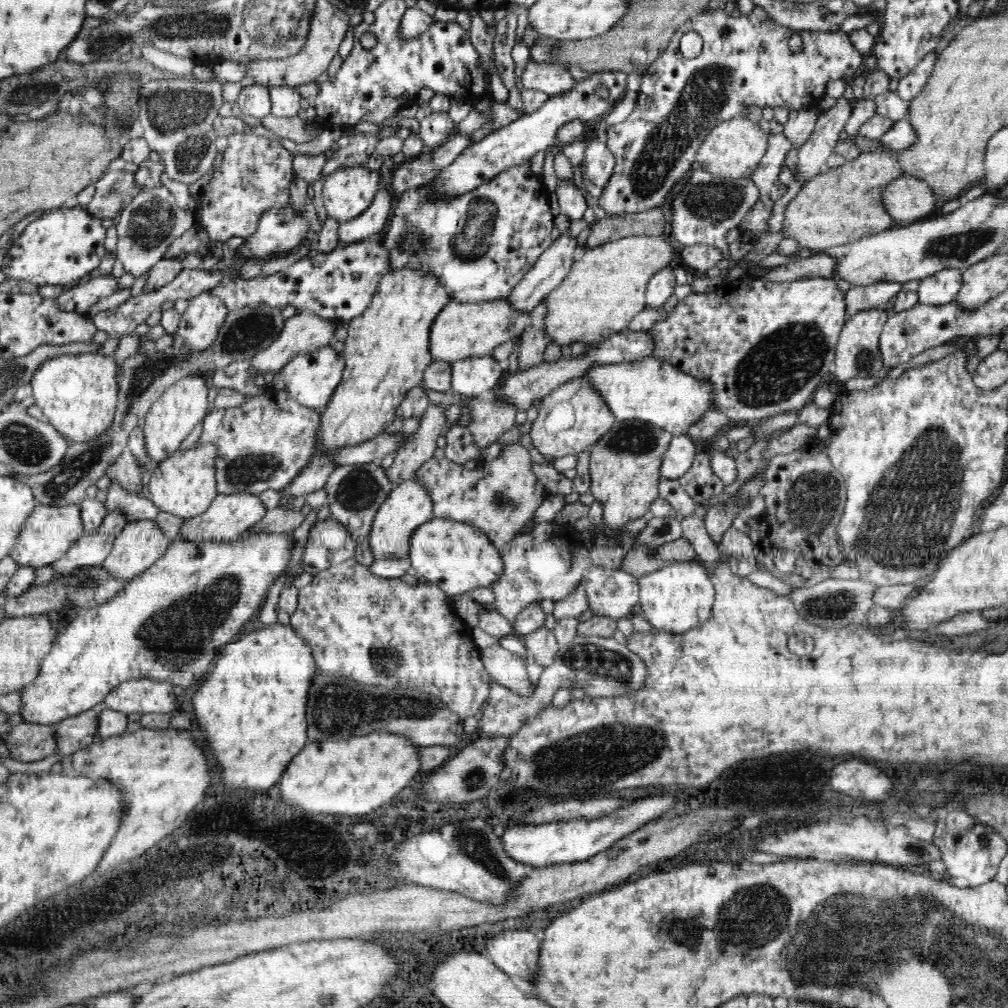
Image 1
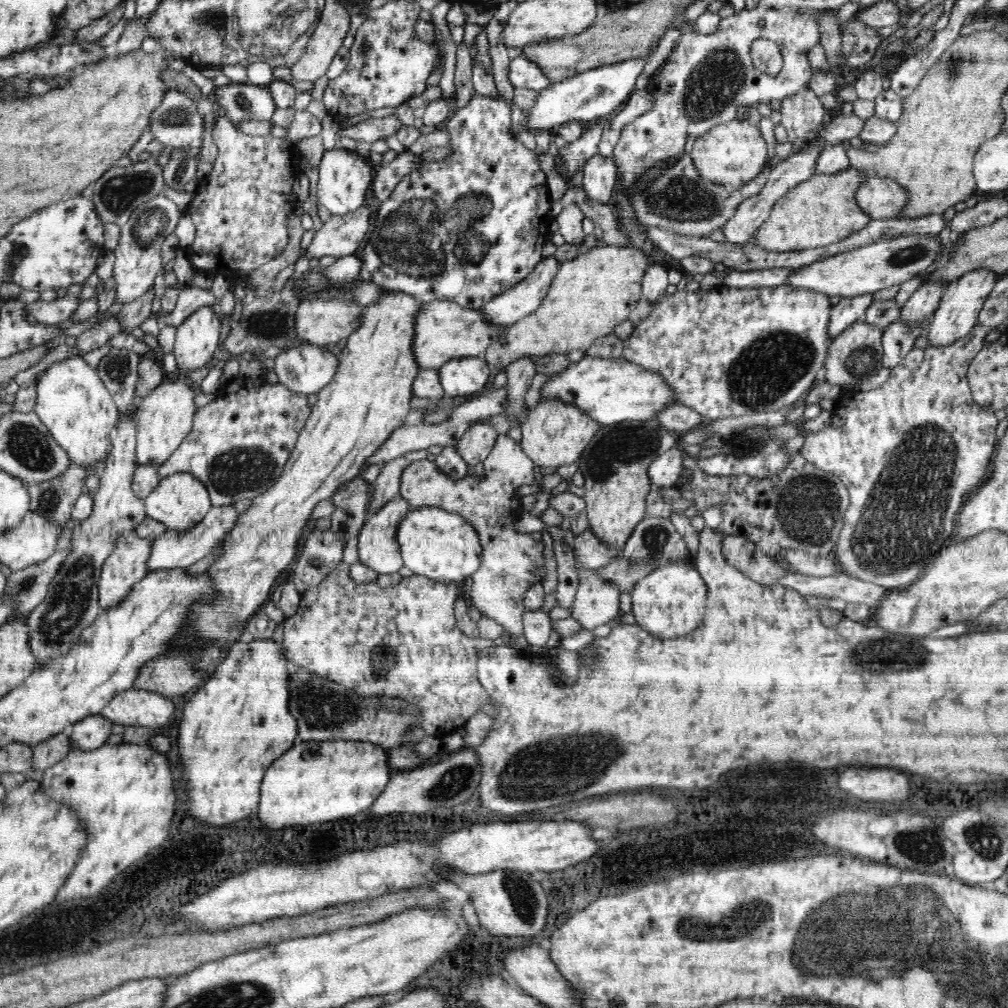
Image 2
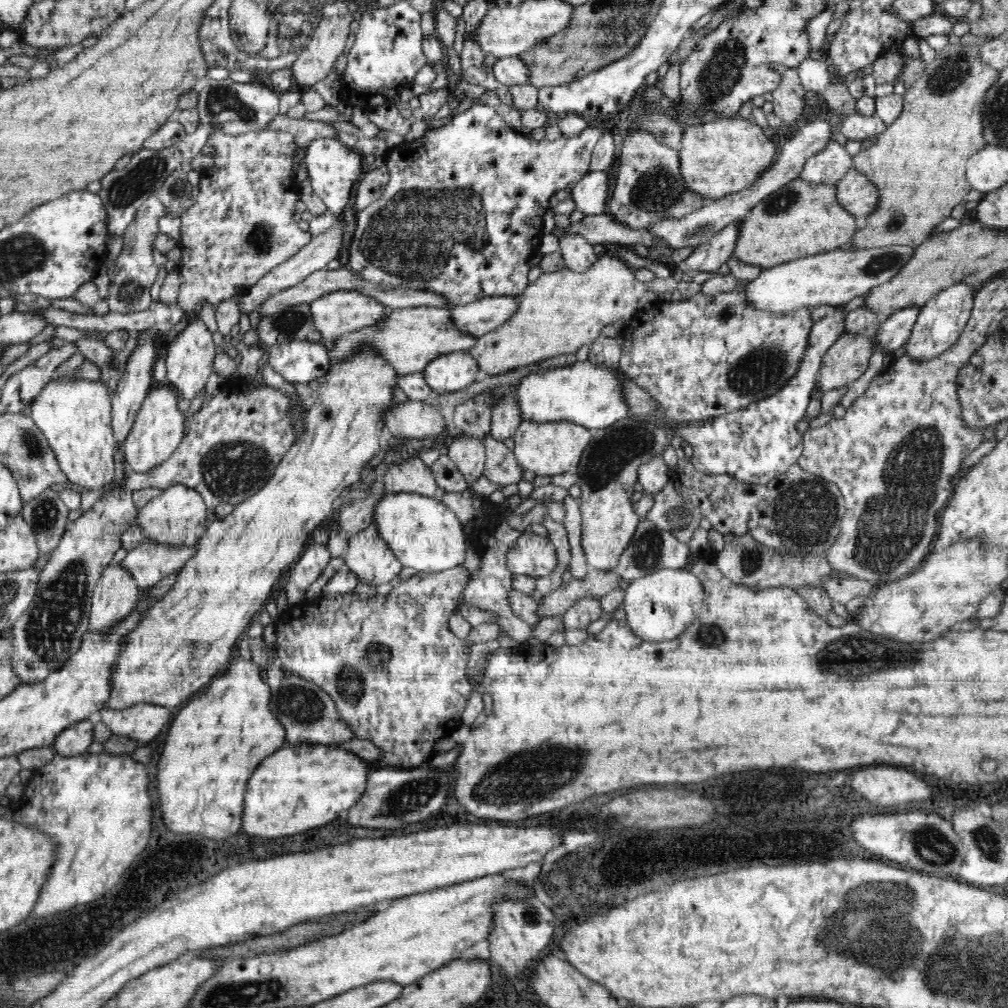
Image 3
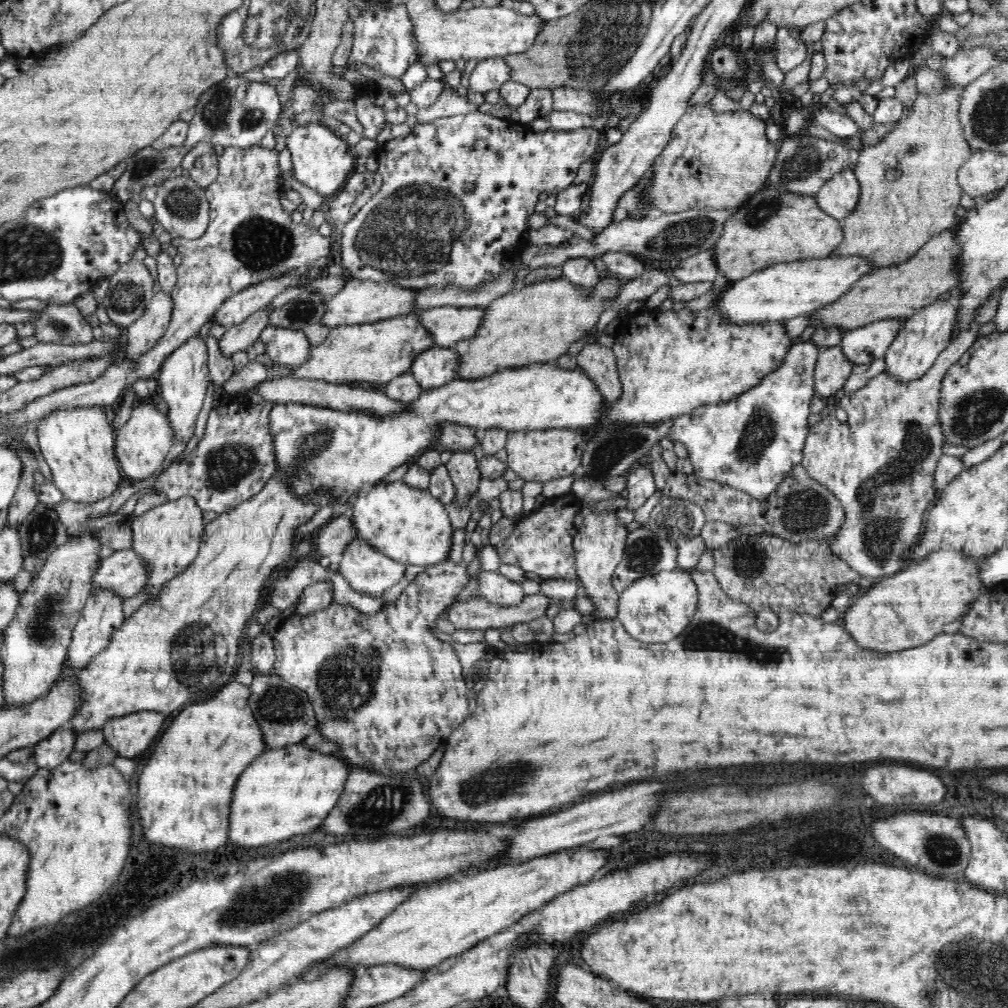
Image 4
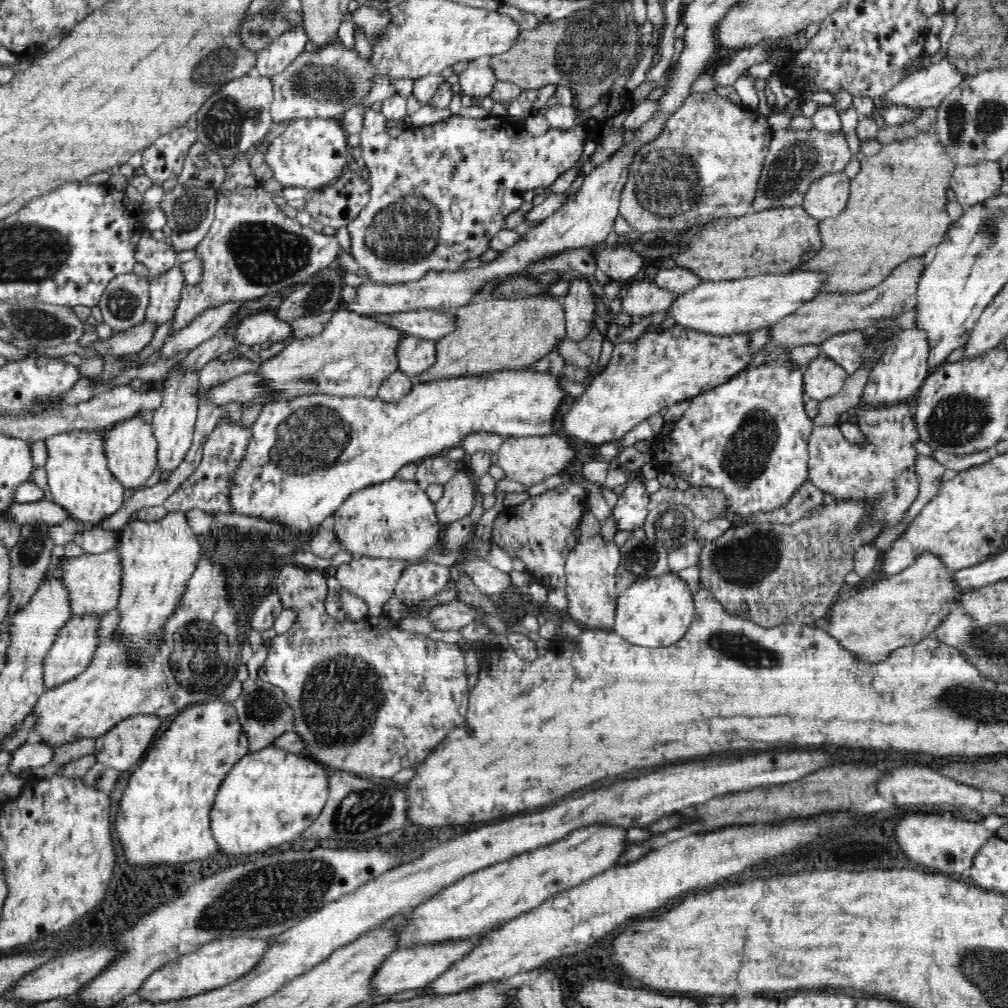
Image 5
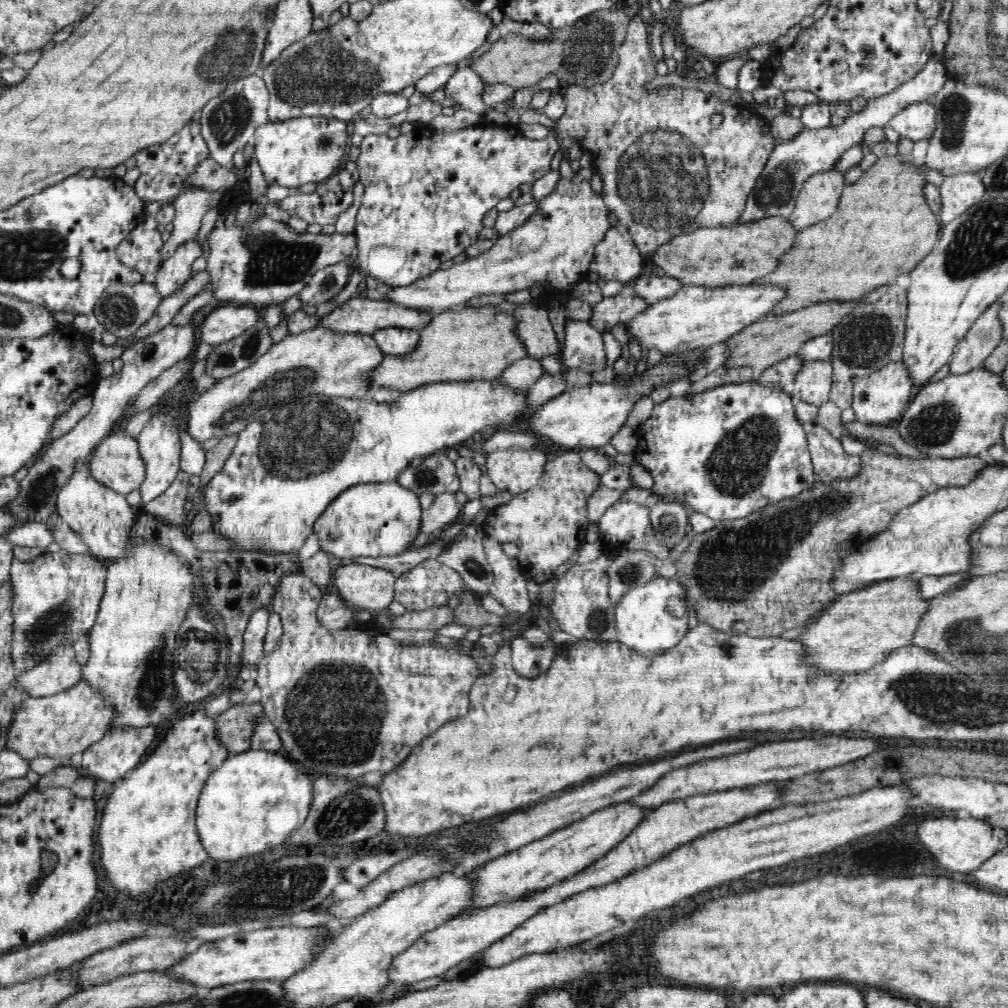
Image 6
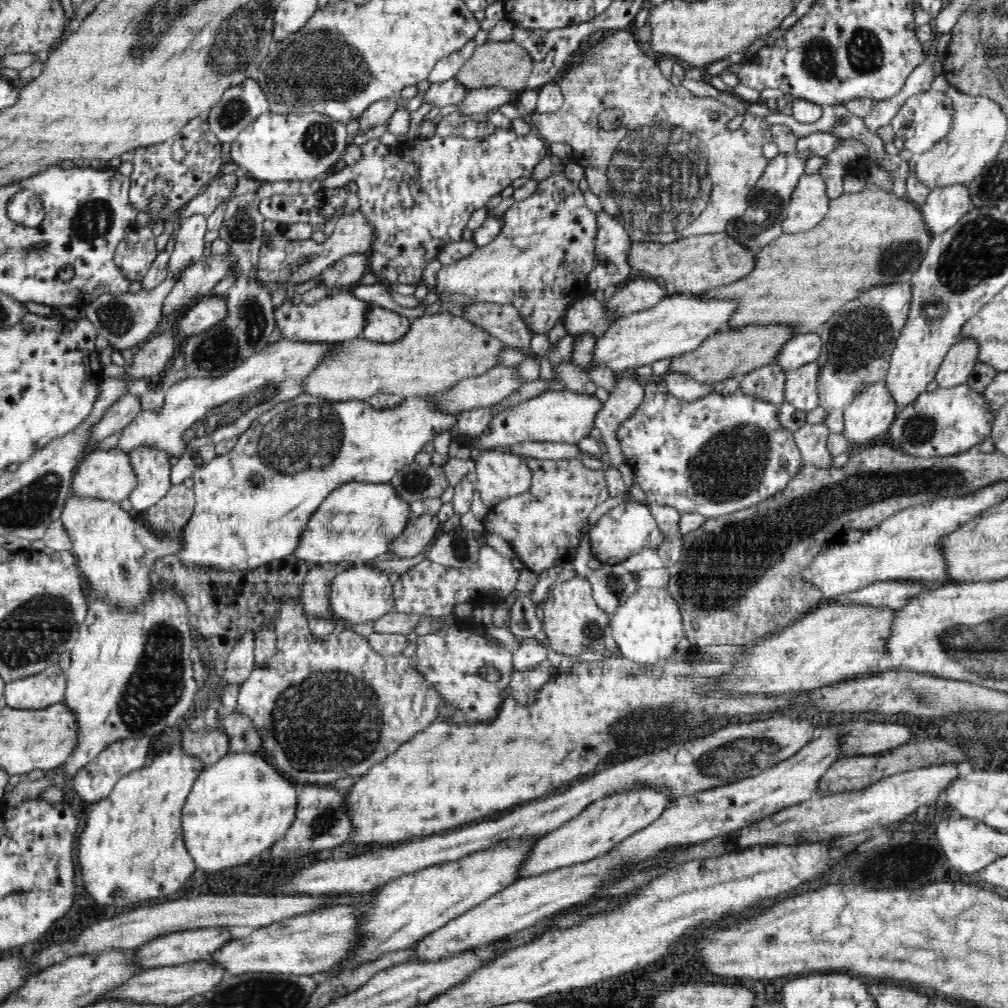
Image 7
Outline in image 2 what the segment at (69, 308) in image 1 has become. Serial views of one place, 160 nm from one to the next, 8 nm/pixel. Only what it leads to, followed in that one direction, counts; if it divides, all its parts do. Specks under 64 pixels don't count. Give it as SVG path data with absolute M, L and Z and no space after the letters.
M71 289L65 298L56 298L52 302L42 300L26 306L26 321L32 325L58 325L74 314L80 304L80 292Z

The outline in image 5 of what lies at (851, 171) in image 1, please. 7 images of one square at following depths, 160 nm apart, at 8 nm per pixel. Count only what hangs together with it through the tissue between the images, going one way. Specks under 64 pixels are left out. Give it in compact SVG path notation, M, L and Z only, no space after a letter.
M801 205L751 211L738 218L718 218L701 226L687 247L675 256L677 266L696 274L702 282L733 281L758 274L784 274L796 270L806 259L811 259L822 246L819 221L812 218Z

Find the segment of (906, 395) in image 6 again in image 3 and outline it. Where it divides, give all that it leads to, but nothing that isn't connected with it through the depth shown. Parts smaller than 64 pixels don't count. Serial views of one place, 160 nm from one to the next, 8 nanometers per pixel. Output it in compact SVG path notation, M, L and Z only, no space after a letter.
M956 284L926 301L905 344L905 354L913 360L924 360L924 358L934 358L950 349L958 341L960 333L970 319L974 308L974 298L980 287L972 287L972 284Z

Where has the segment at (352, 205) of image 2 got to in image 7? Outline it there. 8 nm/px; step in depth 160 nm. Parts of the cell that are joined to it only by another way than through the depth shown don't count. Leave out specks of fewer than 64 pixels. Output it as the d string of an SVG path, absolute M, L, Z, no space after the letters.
M271 110L255 118L231 142L230 158L247 176L261 182L314 181L316 176L336 164L350 142L346 124L326 115L274 113Z

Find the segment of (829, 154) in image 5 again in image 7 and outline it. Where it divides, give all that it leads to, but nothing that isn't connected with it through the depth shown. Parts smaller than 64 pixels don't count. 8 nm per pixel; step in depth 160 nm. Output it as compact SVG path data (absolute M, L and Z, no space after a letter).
M797 151L790 154L779 152L777 156L770 159L766 170L748 193L744 214L728 221L726 234L754 253L772 242L774 238L778 238L783 233L782 221L786 218L793 190L796 188L799 178L804 174L805 162L809 158L808 154Z

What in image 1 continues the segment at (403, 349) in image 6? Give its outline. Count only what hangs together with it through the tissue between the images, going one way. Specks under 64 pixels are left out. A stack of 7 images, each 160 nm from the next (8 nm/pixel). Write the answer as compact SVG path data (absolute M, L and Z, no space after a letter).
M490 356L451 363L451 387L463 396L485 397L505 378L506 371Z

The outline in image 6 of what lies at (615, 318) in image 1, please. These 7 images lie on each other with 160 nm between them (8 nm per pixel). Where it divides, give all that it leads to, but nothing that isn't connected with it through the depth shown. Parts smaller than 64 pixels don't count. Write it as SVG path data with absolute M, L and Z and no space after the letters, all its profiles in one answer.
M463 306L457 310L435 314L434 318L430 320L430 324L420 331L420 342L414 352L410 352L406 356L386 354L380 366L369 372L370 390L378 388L378 386L385 386L404 393L434 382L493 380L514 361L528 357L524 343L520 343L520 338L515 334L516 324L518 321L516 321L514 312L498 313L495 308L491 307L467 308Z

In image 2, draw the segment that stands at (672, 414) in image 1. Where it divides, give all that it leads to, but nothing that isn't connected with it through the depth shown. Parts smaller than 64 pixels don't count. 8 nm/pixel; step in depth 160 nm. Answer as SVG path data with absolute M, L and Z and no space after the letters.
M585 356L580 362L570 363L562 372L550 377L540 392L539 402L544 398L557 398L579 408L602 425L602 428L624 422L655 422L664 407L677 404L665 378L622 357L602 359Z

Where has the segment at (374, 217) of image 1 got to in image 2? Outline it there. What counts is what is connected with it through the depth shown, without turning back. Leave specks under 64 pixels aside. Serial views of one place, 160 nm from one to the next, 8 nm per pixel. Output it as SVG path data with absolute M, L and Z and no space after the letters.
M364 204L344 216L332 215L314 233L311 244L305 249L307 258L320 260L322 256L342 258L354 254L369 231L374 214L375 210Z

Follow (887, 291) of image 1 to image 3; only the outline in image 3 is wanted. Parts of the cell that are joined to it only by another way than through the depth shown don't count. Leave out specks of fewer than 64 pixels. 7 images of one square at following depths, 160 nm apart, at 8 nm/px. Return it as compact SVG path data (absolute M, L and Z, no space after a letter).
M832 308L823 320L814 323L808 337L806 358L799 365L795 377L790 378L777 393L753 402L740 412L694 422L694 426L682 426L674 430L675 435L681 436L692 446L690 461L696 470L707 475L727 474L740 482L764 486L798 462L803 451L803 436L796 425L806 419L807 406L814 397L812 392L819 377L822 358L844 334L844 318L846 314L840 308Z

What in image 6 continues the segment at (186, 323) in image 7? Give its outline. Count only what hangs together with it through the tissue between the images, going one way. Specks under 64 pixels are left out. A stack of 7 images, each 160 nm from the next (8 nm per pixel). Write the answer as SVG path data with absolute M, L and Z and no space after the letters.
M222 306L212 310L198 328L198 340L209 345L226 344L262 320L260 310Z

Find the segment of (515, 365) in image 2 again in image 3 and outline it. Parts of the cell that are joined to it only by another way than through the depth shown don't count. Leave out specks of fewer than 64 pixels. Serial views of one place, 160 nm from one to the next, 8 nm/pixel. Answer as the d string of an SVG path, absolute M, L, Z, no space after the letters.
M508 388L500 396L500 402L493 409L490 435L496 440L502 441L514 436L515 430L523 422L522 413L520 413L519 406L517 406L515 390Z

